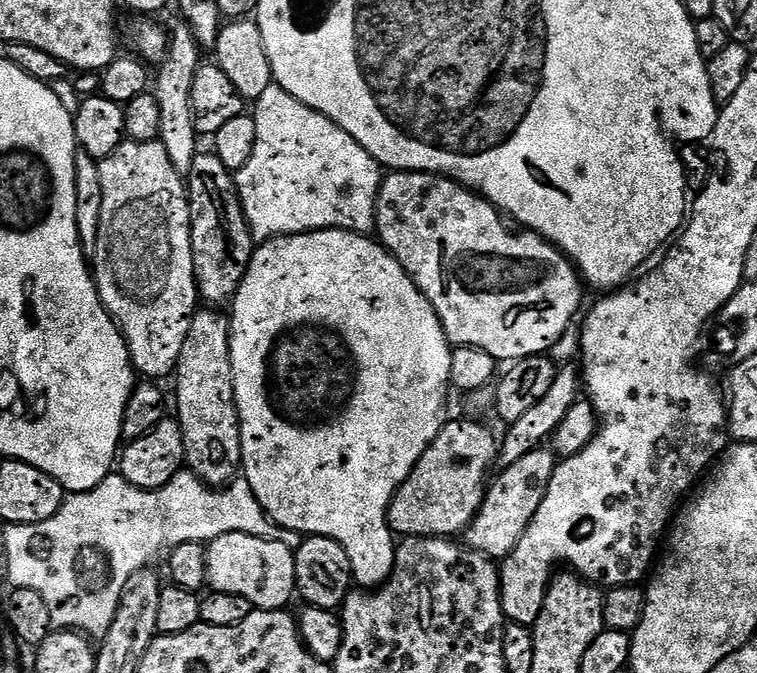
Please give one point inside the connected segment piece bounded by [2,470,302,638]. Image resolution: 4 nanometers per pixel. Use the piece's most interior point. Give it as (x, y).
(82, 560)

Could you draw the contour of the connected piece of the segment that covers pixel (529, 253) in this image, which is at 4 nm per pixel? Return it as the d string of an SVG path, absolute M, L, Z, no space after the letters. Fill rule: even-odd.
M389 171L381 179L380 193L376 199L376 226L375 235L381 244L396 257L397 262L404 267L406 274L422 290L422 294L434 306L438 318L442 322L444 332L448 335L449 341L453 345L465 348L481 348L486 350L497 362L515 362L527 356L538 356L547 353L566 334L568 328L573 327L576 311L580 308L580 299L584 296L585 285L575 264L564 255L560 249L554 247L549 240L543 236L538 236L534 232L520 230L508 232L499 222L500 212L493 208L483 196L472 191L471 188L464 187L446 176L438 176L435 172L397 172Z

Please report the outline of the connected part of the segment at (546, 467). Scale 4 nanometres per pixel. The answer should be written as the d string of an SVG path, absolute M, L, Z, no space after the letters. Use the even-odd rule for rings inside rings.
M541 446L518 458L514 466L503 469L499 473L501 476L487 485L484 504L462 533L463 543L497 562L509 556L530 526L534 514L538 514L538 506L542 506L542 498L546 498L557 463L558 457L551 447Z

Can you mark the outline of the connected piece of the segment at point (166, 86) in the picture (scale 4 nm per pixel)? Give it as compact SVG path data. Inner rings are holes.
M177 23L176 29L171 29L168 42L168 54L159 65L160 73L154 76L154 95L162 109L162 130L160 131L160 143L166 146L166 154L170 154L170 162L182 174L192 169L194 158L198 155L196 140L198 133L194 126L194 114L192 113L192 87L194 86L194 74L200 69L202 63L202 49L188 25Z

